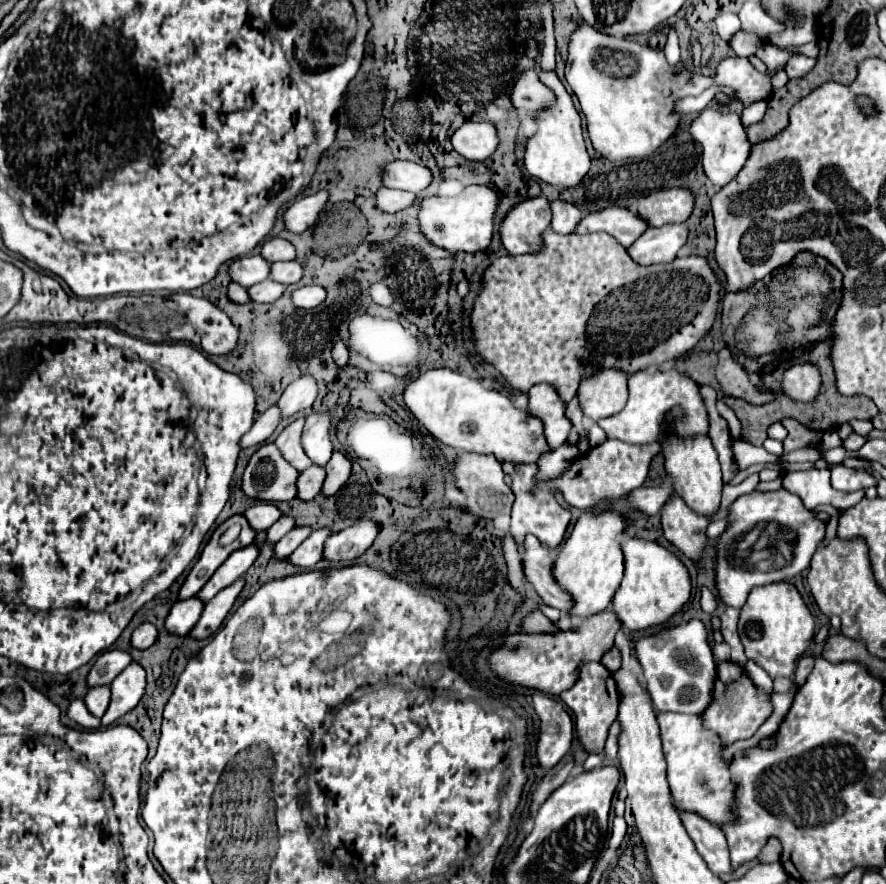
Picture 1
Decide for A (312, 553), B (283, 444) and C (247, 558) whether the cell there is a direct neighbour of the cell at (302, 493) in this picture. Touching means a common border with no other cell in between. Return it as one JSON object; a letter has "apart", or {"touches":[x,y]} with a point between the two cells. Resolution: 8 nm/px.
{"A":"apart","B":{"touches":[306,469]},"C":"apart"}

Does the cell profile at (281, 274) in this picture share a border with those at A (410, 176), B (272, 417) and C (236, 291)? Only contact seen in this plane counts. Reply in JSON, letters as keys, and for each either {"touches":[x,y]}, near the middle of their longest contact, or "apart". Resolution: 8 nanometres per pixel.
{"A":"apart","B":"apart","C":"apart"}

